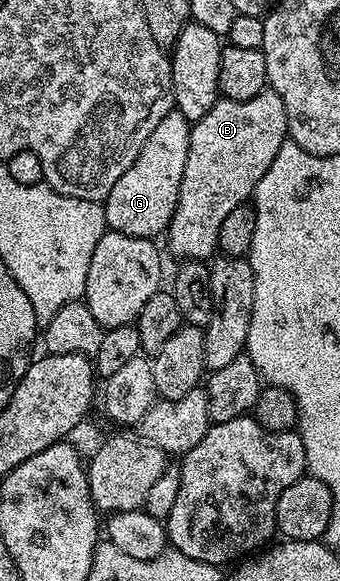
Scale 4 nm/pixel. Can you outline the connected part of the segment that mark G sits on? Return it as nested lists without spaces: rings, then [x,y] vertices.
[[[172,111],[157,123],[153,135],[145,139],[145,147],[137,155],[133,167],[113,183],[107,200],[102,202],[107,216],[108,230],[124,233],[130,237],[152,239],[166,234],[167,225],[173,219],[177,207],[177,195],[181,191],[181,175],[185,175],[185,159],[189,155],[189,139],[192,122],[177,111]]]

